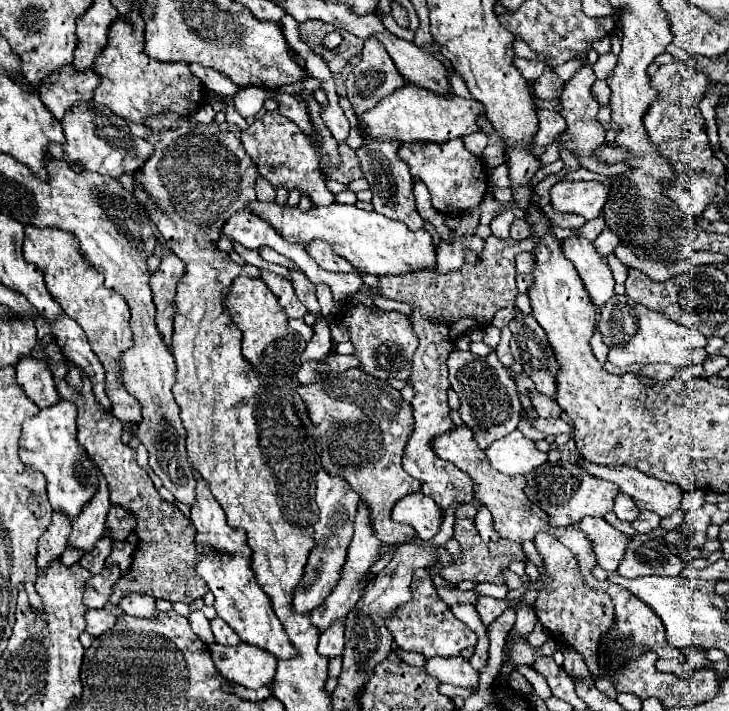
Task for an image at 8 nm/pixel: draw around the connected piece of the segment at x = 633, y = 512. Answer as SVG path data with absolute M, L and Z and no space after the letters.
M618 494L616 500L614 500L614 514L616 514L620 520L632 522L632 520L638 518L640 510L636 510L636 502L634 502L630 496Z

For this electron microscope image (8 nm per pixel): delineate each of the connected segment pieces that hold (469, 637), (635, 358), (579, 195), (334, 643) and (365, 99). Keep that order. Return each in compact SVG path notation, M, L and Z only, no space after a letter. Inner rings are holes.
M418 568L412 574L410 592L412 592L412 600L396 608L396 612L388 618L388 630L394 642L398 644L398 648L408 652L420 652L426 658L434 658L434 656L452 658L458 656L460 650L476 644L476 634L458 618L454 618L450 608L436 594L436 588L432 586L432 578L426 568Z
M626 294L624 296L612 296L604 308L600 308L600 324L598 330L602 332L604 344L610 348L608 362L612 362L616 368L626 368L630 364L672 364L686 368L690 364L688 354L696 348L704 348L706 336L698 328L686 328L682 324L670 322L668 318L660 316L658 312L650 312L648 308L636 304Z
M562 180L552 186L550 198L554 210L578 214L586 220L594 220L600 216L600 210L608 198L608 186L596 180L592 182Z
M336 620L336 622L320 636L318 652L320 652L320 656L332 660L332 658L336 658L336 656L342 656L342 650L344 650L344 622L342 622L342 620Z
M368 38L364 42L360 62L346 78L348 100L352 102L356 116L370 110L404 84L406 82L396 70L386 48L376 38Z

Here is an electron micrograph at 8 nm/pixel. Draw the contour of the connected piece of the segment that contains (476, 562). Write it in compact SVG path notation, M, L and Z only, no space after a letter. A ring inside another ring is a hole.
M460 518L454 522L454 538L458 540L460 548L462 548L462 556L460 558L452 558L452 562L448 566L440 566L440 564L432 564L428 566L430 572L438 574L442 580L450 582L450 584L458 584L460 578L468 578L472 582L492 582L492 584L502 584L506 586L506 578L504 578L504 568L515 561L526 561L526 556L522 552L522 546L510 540L498 540L498 542L482 542L476 524L472 518Z

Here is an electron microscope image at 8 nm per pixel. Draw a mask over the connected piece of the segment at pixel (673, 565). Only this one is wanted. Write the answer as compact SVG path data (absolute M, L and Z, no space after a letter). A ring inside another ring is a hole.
M632 538L626 546L626 554L618 566L618 574L624 578L638 576L680 576L684 570L684 560L676 556L670 548L658 544L656 540Z

